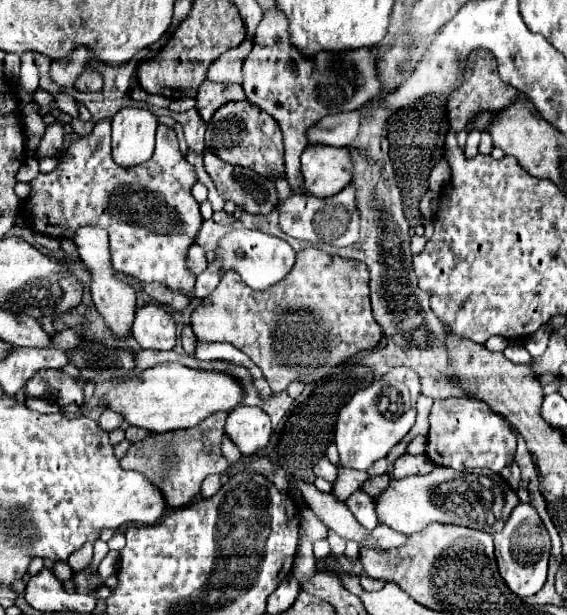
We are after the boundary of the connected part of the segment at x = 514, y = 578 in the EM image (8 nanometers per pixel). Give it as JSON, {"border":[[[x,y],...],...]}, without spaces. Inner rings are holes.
{"border":[[[521,502],[515,512],[509,516],[505,528],[495,534],[495,558],[499,566],[499,574],[515,592],[519,598],[527,598],[537,594],[545,580],[547,580],[547,562],[549,562],[549,552],[551,552],[551,542],[547,528],[543,526],[537,510],[533,504]]]}

